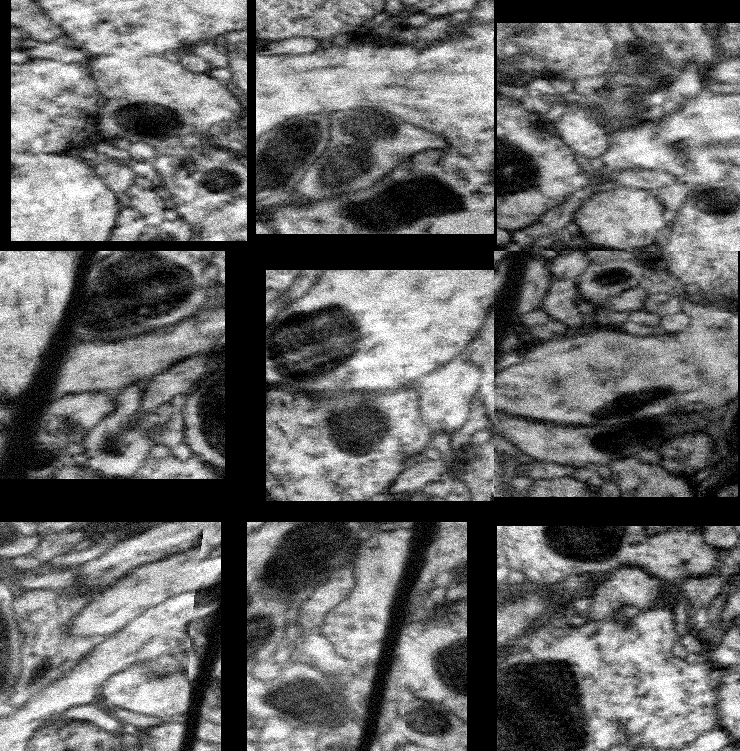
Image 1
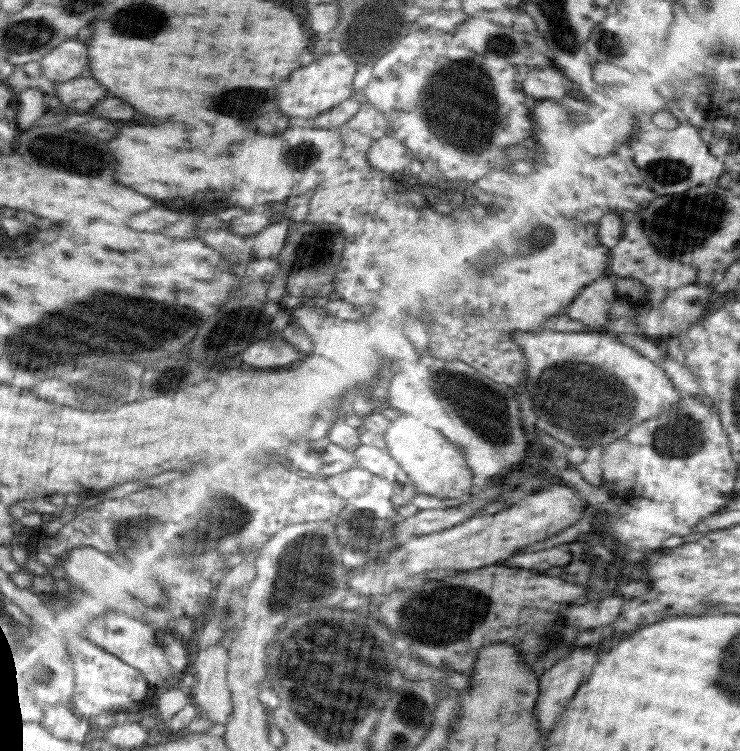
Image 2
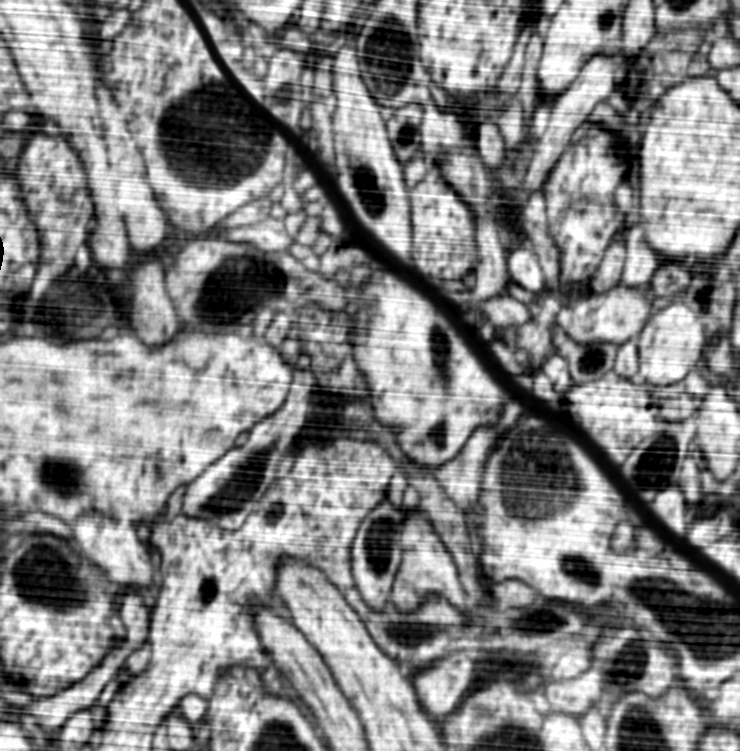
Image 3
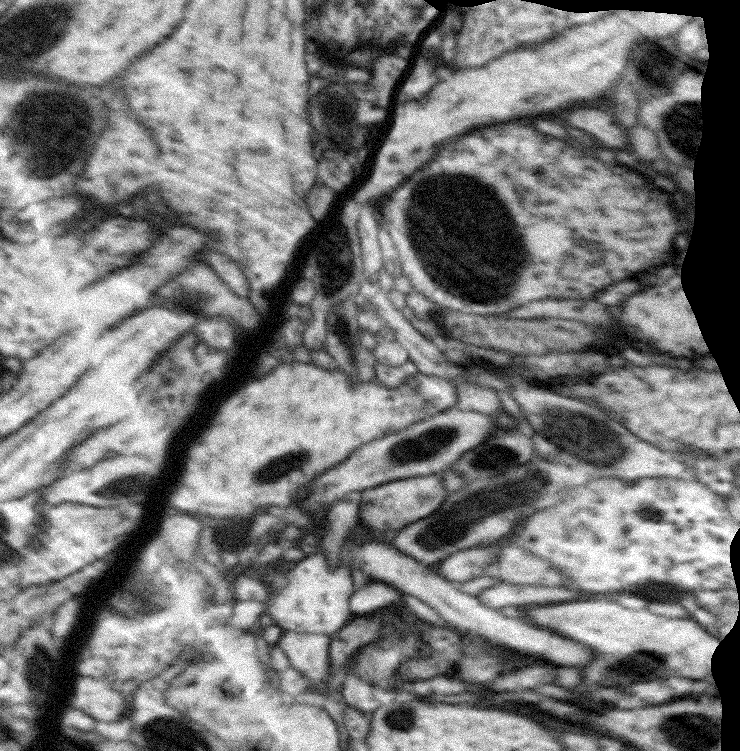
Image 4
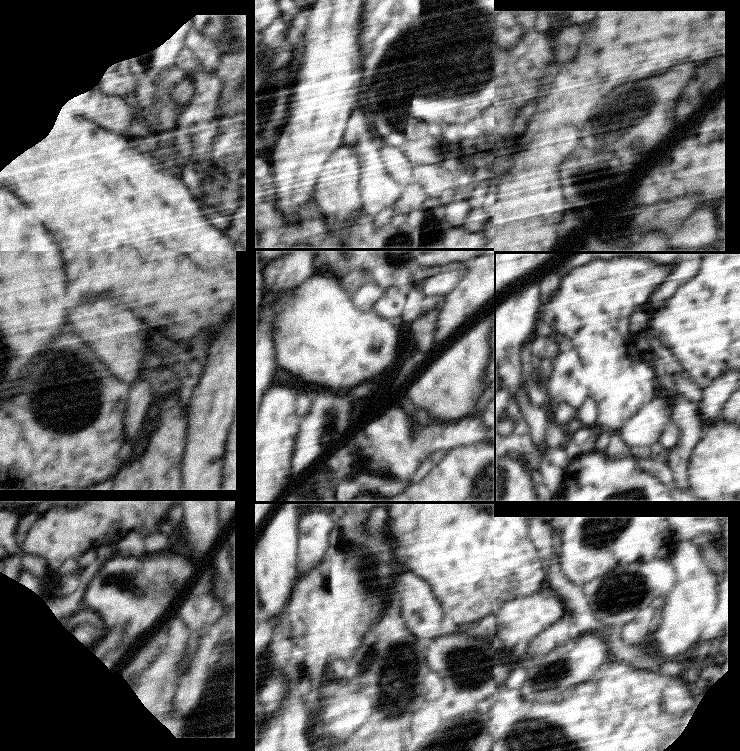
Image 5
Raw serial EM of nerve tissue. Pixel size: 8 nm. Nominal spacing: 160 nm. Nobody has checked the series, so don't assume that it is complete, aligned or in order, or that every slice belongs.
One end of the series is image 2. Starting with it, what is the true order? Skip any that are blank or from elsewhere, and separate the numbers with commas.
2, 1, 5, 4, 3

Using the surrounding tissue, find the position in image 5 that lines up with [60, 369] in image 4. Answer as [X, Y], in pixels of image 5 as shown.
[204, 533]

